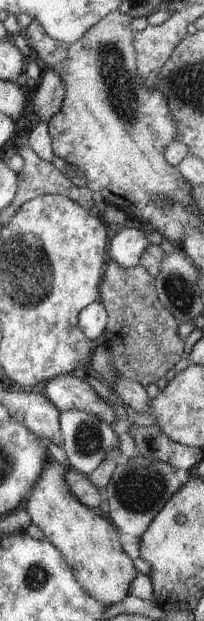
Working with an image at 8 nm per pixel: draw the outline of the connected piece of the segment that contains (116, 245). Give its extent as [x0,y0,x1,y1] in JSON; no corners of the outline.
[110,227,149,268]

